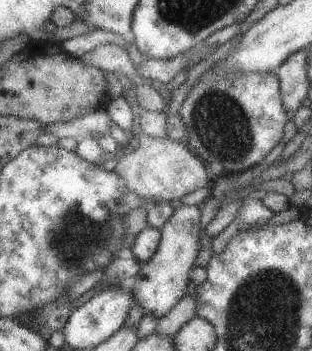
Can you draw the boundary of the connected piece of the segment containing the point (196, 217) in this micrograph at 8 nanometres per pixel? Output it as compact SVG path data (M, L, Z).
M183 205L174 211L161 230L148 226L137 235L131 250L141 264L141 270L130 281L130 293L142 317L150 315L160 319L186 297L189 272L194 267L200 247L200 209L201 206Z

